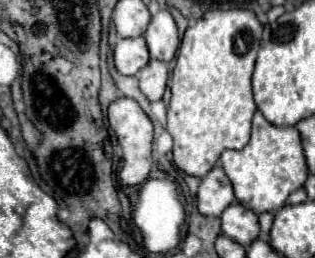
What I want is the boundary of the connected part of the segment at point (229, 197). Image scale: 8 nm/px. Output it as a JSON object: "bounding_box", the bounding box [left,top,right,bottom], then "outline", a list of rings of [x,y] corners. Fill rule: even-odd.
{"bounding_box":[197,167,235,217],"outline":[[[213,167],[199,185],[197,191],[197,209],[205,217],[219,217],[231,203],[235,195],[231,191],[231,181],[223,175],[223,169]]]}

